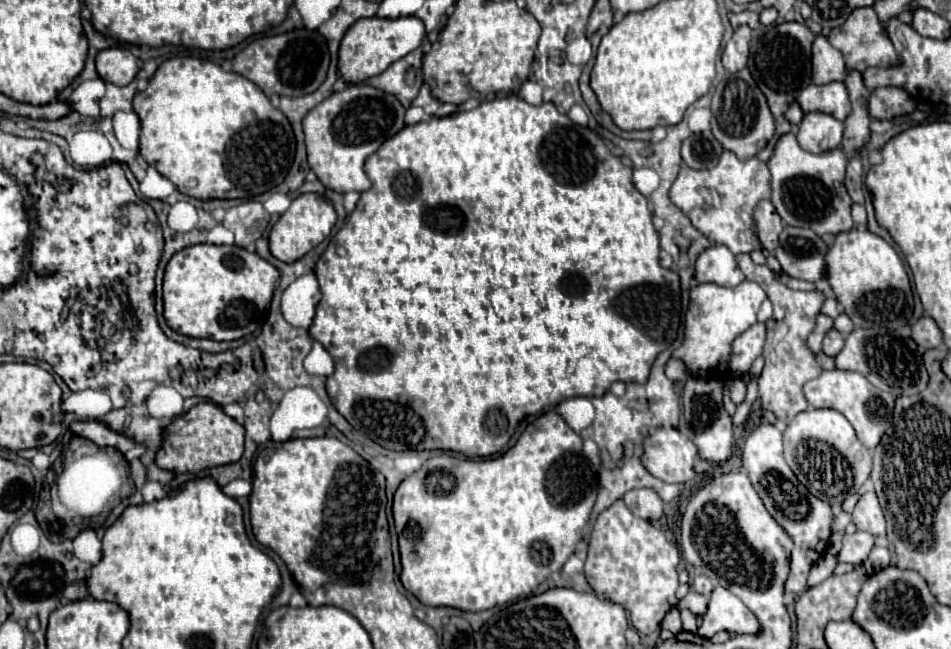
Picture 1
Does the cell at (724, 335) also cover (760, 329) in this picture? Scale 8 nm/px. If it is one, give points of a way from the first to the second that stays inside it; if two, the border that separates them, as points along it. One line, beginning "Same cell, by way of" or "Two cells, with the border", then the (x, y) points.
Two cells, with the border (732, 376), (729, 367), (732, 344), (742, 332), (745, 332), (752, 324), (757, 322)

